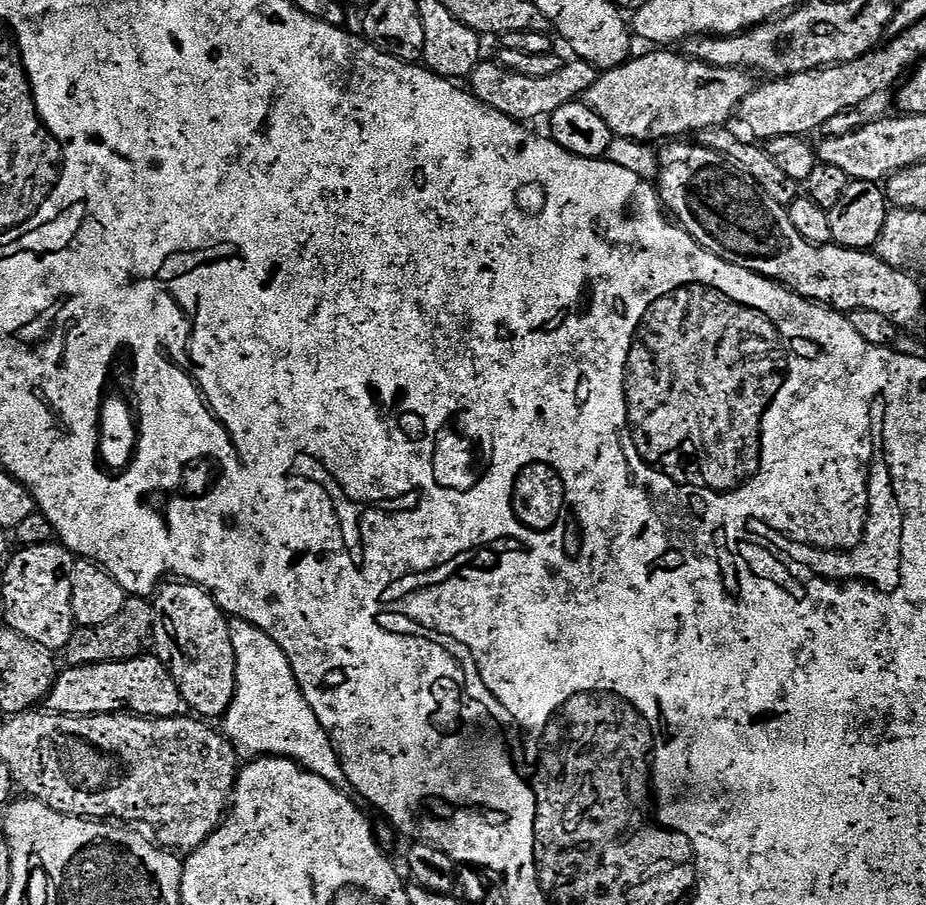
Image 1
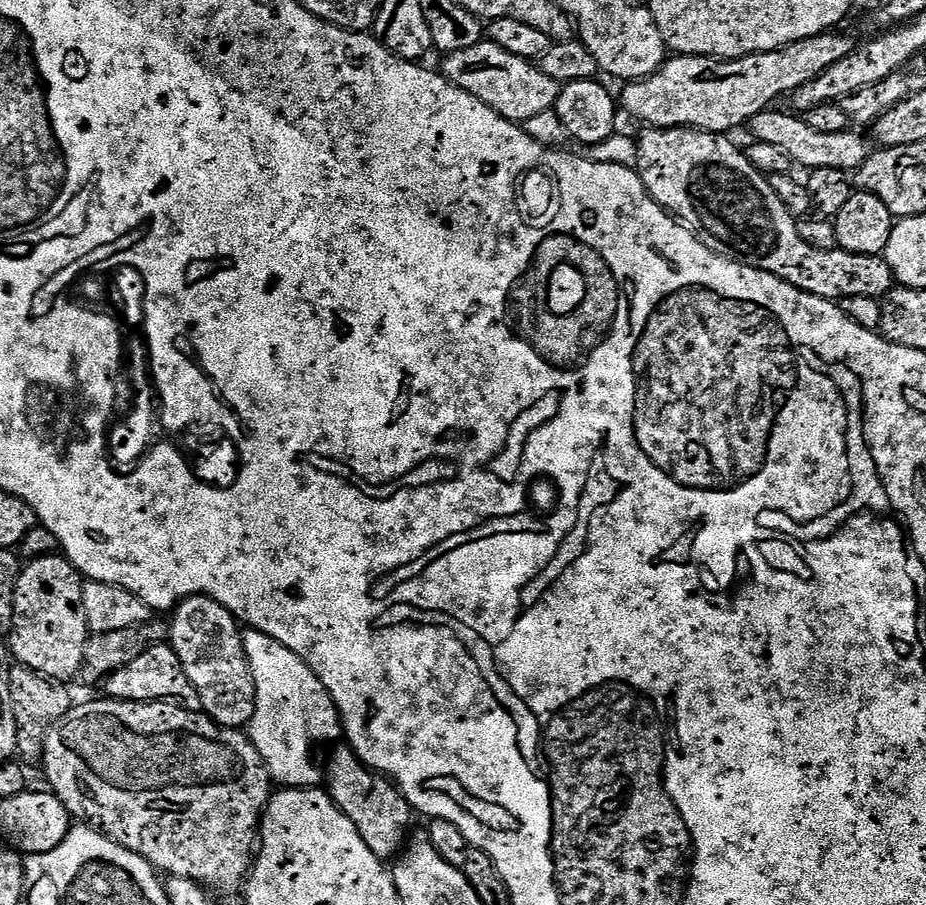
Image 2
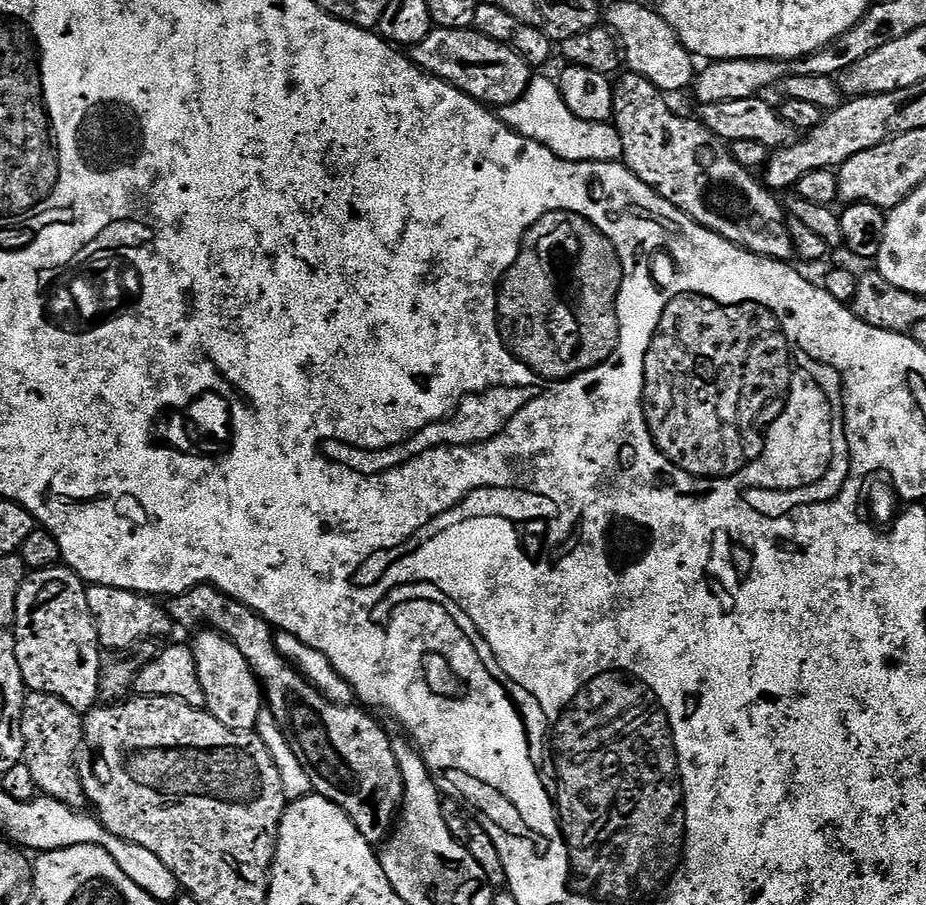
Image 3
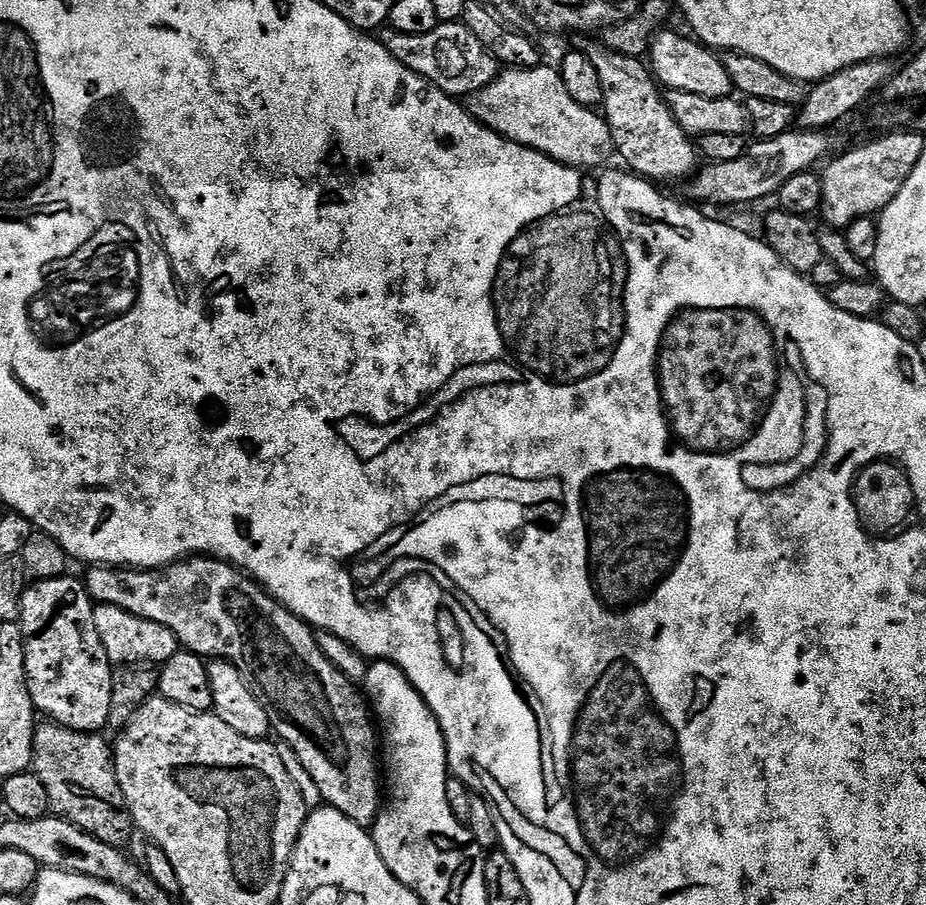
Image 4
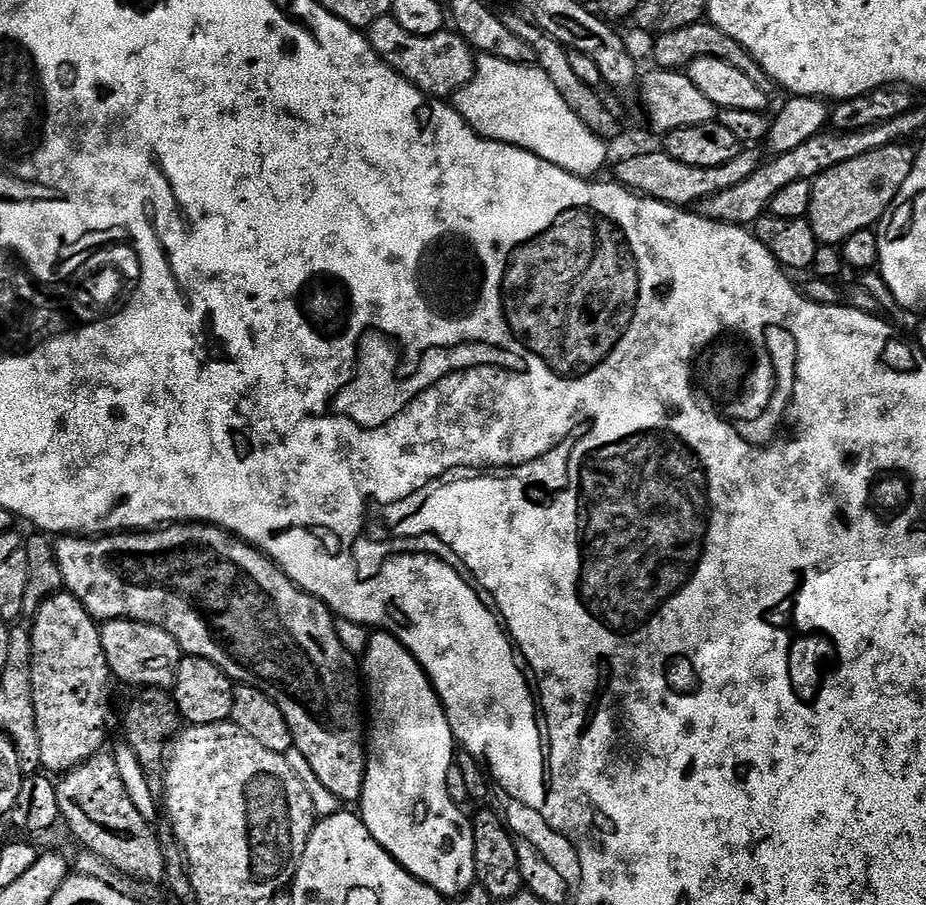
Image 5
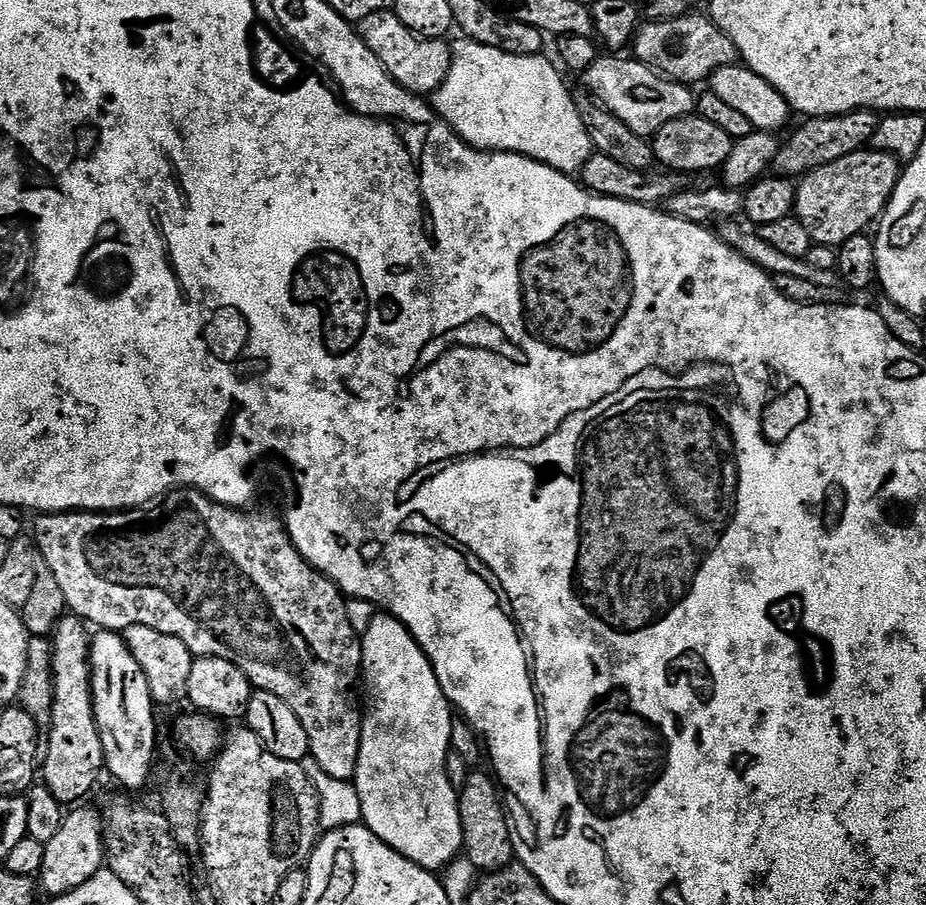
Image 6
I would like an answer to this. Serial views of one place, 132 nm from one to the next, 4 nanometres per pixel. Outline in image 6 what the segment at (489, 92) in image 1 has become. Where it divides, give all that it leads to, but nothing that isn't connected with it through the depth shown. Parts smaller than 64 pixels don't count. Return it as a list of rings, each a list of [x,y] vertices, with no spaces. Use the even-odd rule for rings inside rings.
[[[395,11],[375,12],[358,21],[358,31],[362,42],[382,62],[382,66],[407,92],[421,98],[431,97],[446,82],[452,65],[452,49],[447,39],[423,40],[414,35],[397,18]]]

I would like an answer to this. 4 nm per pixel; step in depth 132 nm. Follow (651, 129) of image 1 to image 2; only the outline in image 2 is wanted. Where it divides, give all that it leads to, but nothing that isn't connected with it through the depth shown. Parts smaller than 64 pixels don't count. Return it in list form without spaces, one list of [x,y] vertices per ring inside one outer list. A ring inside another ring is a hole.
[[[835,31],[823,32],[778,50],[755,52],[733,60],[676,54],[665,59],[660,69],[645,80],[625,83],[618,104],[644,126],[698,128],[702,132],[728,134],[739,124],[740,127],[747,125],[754,114],[769,111],[773,107],[772,100],[796,92],[858,47],[854,37],[836,35]]]

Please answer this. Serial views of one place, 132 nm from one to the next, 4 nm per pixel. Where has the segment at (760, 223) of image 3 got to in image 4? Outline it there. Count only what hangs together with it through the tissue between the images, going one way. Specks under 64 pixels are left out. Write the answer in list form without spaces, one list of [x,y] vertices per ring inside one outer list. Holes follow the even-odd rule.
[[[584,38],[578,50],[594,62],[598,78],[602,78],[604,103],[602,115],[608,122],[615,151],[635,175],[652,182],[660,180],[687,181],[697,171],[698,148],[693,137],[678,126],[661,85],[652,75],[651,67],[639,56],[627,56],[610,50],[599,39]]]

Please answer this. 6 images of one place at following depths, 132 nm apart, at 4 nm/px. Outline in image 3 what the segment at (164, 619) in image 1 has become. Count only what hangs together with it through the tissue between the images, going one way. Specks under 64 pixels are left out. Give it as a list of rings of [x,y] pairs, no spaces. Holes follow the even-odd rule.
[[[200,630],[193,636],[196,637],[190,640],[190,647],[198,666],[198,682],[202,682],[204,708],[230,730],[253,731],[262,711],[262,689],[252,667],[242,658],[242,650],[221,632]]]

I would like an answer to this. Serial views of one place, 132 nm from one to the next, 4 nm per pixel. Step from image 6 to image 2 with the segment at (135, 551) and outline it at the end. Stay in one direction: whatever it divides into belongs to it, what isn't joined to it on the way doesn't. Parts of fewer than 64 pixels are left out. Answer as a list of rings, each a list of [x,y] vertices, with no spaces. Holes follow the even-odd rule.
[[[347,746],[333,750],[328,768],[326,764],[326,784],[327,780],[326,791],[331,796],[332,803],[342,810],[342,814],[346,814],[346,818],[350,818],[350,822],[354,822],[354,830],[358,830],[362,842],[370,846],[370,850],[380,861],[391,861],[405,847],[409,839],[408,823],[414,819],[412,807],[399,788],[388,777],[366,767]]]

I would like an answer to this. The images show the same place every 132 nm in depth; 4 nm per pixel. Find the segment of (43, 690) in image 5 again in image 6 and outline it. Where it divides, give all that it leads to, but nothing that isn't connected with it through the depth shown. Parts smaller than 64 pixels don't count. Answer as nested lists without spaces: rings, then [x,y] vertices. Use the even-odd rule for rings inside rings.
[[[68,614],[58,622],[58,626],[50,639],[52,642],[52,724],[46,729],[48,749],[45,752],[43,749],[42,752],[42,784],[49,788],[50,793],[61,805],[76,806],[83,801],[80,800],[83,796],[91,794],[92,787],[100,780],[100,772],[102,776],[105,771],[102,738],[98,734],[98,726],[94,718],[94,706],[92,705],[90,628],[79,616]]]

